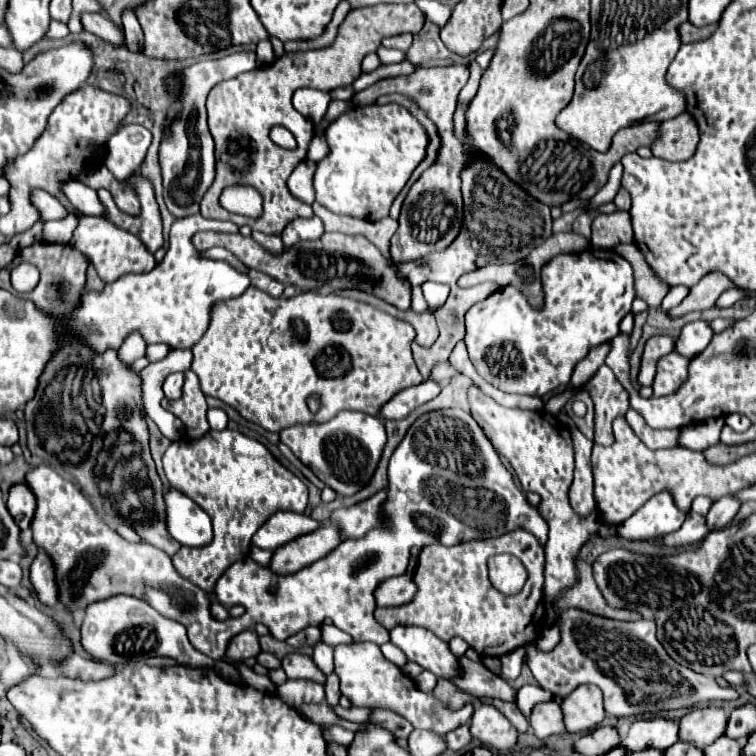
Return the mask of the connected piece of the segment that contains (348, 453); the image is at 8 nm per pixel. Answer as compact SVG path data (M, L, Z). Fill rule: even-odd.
M340 412L330 422L292 426L280 432L280 440L334 492L352 496L366 486L378 466L380 452L386 444L384 422L360 412Z

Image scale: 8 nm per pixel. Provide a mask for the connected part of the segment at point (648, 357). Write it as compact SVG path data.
M652 336L646 342L644 356L642 356L642 384L652 384L656 376L656 362L670 354L674 350L674 338L672 336Z

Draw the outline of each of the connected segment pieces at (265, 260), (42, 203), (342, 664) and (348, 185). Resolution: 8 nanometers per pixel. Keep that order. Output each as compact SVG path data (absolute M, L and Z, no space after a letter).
M196 232L192 244L198 252L204 252L212 246L222 246L230 250L242 264L248 268L260 270L282 284L294 284L300 290L320 290L320 292L338 292L344 288L360 288L376 294L378 298L394 304L400 310L410 308L410 282L400 278L396 268L378 252L368 238L344 236L340 232L326 232L318 240L304 240L292 248L284 248L280 254L272 254L264 246L256 244L252 236L242 234L222 234L222 232Z
M44 190L34 192L32 200L34 200L36 208L40 210L42 220L62 220L64 216L68 216L68 210L66 210L54 196L50 196L50 194L44 192Z
M370 642L336 646L334 648L334 672L340 678L342 694L352 702L352 706L388 708L388 710L404 716L414 728L426 728L438 736L446 736L448 732L456 730L458 726L468 724L468 720L472 718L472 712L474 712L474 708L470 704L466 704L460 710L450 710L440 700L436 700L432 694L418 690L414 680L404 676L402 670L396 664L388 662L382 656L380 648Z
M398 104L356 106L328 126L326 140L330 154L316 168L316 202L334 214L368 222L388 216L394 198L422 162L428 146L428 136L420 122Z

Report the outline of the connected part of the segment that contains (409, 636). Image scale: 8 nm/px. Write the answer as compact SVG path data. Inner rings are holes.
M396 626L396 628L392 628L390 630L390 640L398 646L398 648L402 648L404 652L406 652L406 656L408 656L408 660L412 660L412 662L418 662L420 666L424 666L426 670L430 670L430 672L434 672L438 678L454 678L456 674L458 674L458 658L450 652L450 648L448 648L448 644L446 642L442 642L440 638L436 638L430 630L424 630L424 628L420 628L420 626Z

